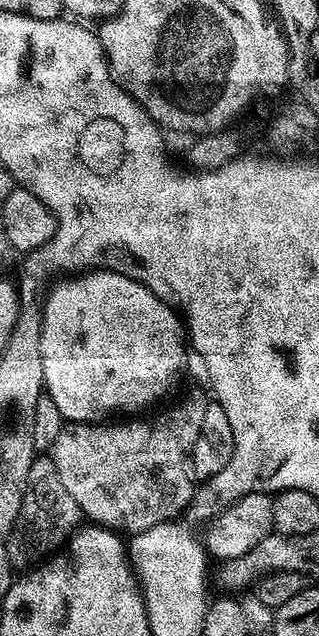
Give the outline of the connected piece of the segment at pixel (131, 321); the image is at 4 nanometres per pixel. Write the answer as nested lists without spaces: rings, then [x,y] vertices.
[[[103,267],[95,271],[84,271],[79,275],[68,275],[65,281],[60,281],[48,293],[44,301],[44,313],[39,314],[40,318],[40,354],[42,355],[42,375],[44,376],[44,389],[54,399],[58,411],[62,411],[65,422],[68,423],[100,423],[111,413],[116,415],[136,415],[139,409],[152,405],[172,384],[176,376],[184,369],[184,345],[186,349],[186,330],[181,318],[171,305],[167,305],[158,295],[154,295],[142,283],[130,279],[121,273],[113,273],[111,269]]]

